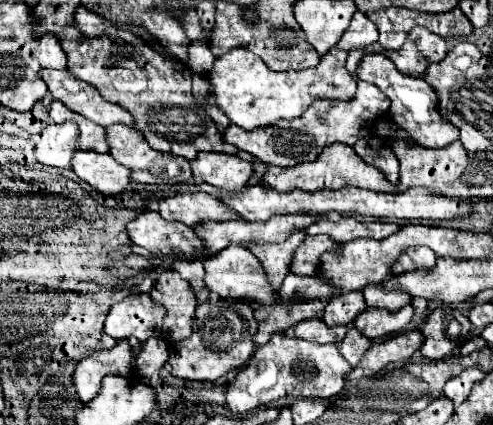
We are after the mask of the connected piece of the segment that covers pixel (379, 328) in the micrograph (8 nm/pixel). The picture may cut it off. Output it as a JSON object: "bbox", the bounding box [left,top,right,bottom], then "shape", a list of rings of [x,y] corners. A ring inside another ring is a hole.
{"bbox":[355,303,415,339],"shape":[[[411,303],[407,307],[401,307],[395,313],[381,311],[381,309],[365,309],[355,319],[355,327],[369,339],[379,339],[379,337],[393,335],[401,331],[405,325],[409,325],[413,319],[413,313],[415,313],[415,307]]]}

